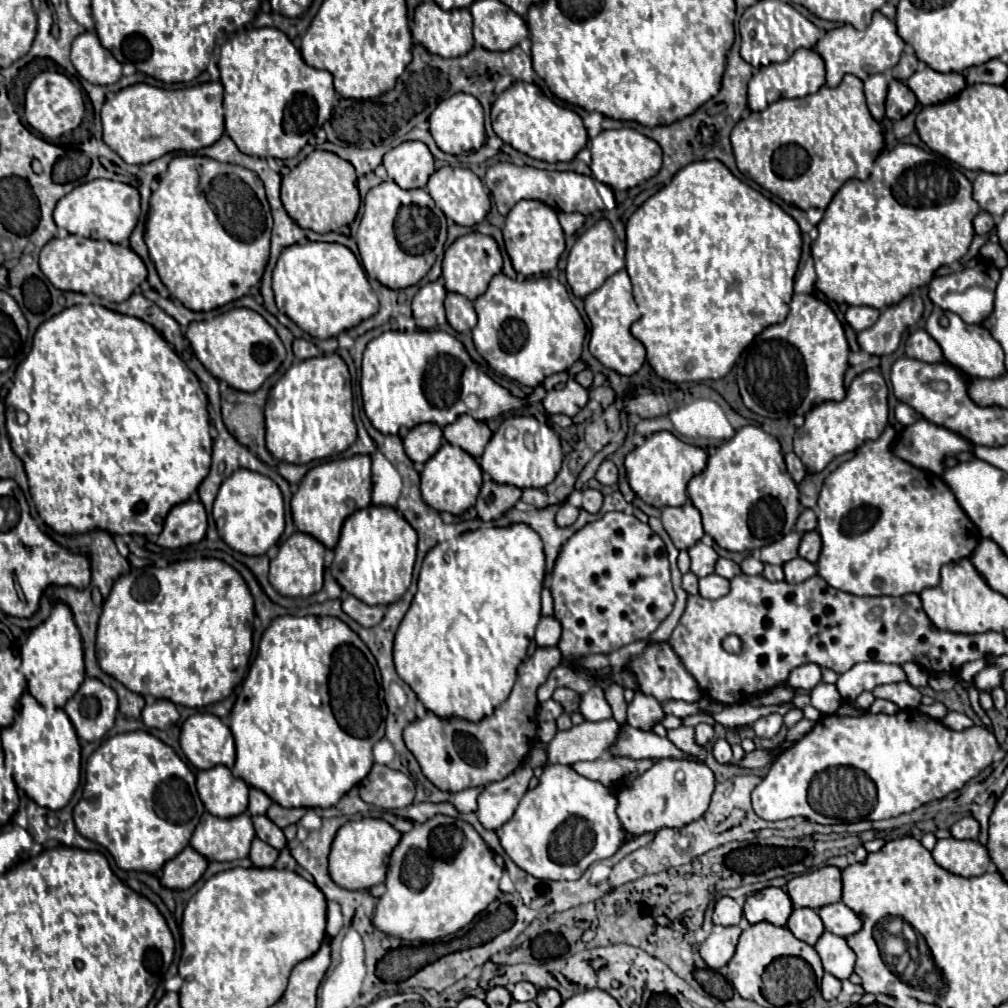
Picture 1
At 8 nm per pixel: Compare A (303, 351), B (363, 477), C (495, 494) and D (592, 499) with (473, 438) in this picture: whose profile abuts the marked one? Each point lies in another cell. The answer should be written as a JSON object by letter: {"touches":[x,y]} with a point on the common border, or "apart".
{"A":"apart","B":"apart","C":"apart","D":"apart"}

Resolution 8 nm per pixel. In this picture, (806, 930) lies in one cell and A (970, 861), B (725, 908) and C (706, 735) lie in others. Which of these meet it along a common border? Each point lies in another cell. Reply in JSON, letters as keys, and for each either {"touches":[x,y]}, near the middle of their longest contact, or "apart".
{"A":"apart","B":"apart","C":"apart"}

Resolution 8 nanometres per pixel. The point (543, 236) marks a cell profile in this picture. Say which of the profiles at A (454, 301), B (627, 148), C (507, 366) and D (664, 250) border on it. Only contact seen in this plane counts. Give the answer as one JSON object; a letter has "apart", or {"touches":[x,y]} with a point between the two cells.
{"A":"apart","B":"apart","C":{"touches":[537,275]},"D":"apart"}

